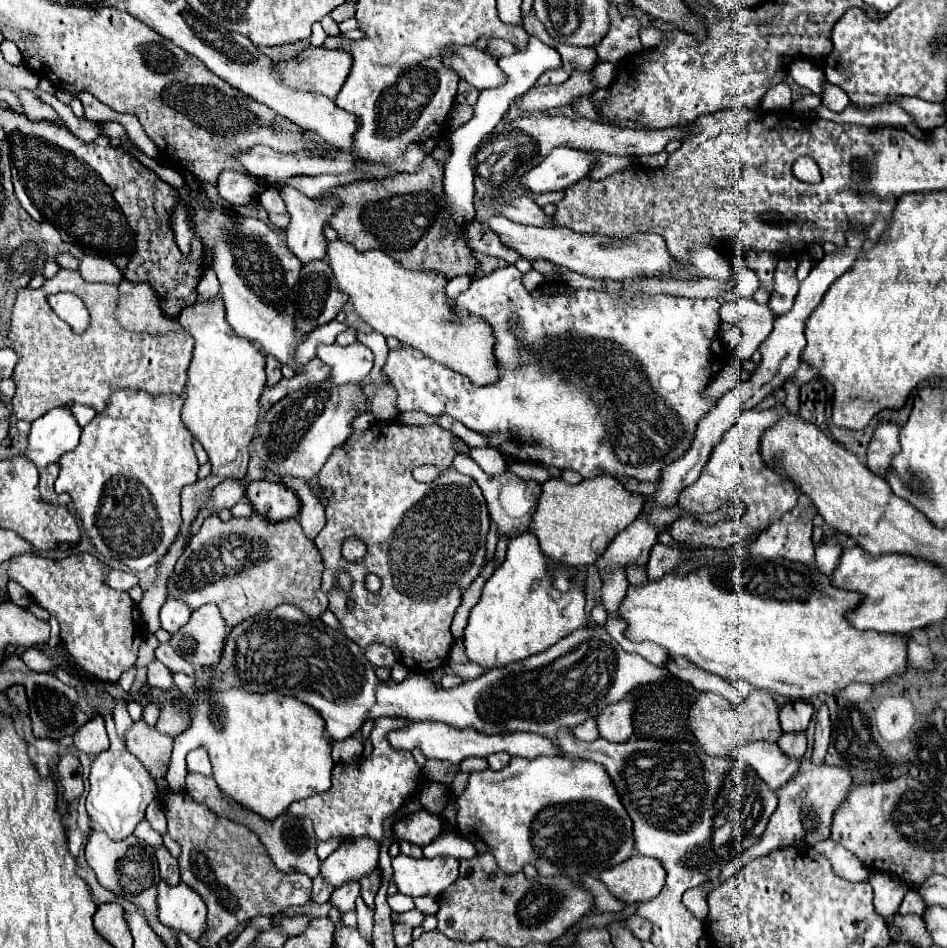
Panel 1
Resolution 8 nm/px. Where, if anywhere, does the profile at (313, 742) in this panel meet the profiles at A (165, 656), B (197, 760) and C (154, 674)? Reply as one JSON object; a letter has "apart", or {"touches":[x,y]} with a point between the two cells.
{"A":{"touches":[183,673]},"B":{"touches":[208,757]},"C":{"touches":[172,680]}}

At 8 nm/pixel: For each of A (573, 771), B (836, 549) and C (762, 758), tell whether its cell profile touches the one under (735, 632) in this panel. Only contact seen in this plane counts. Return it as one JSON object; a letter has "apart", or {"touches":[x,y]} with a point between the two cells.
{"A":"apart","B":{"touches":[820,570]},"C":"apart"}

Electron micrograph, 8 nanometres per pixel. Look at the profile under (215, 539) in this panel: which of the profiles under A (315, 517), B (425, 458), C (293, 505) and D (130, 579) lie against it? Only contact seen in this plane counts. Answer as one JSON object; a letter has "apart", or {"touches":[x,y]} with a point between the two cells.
{"A":{"touches":[303,530]},"B":{"touches":[318,549]},"C":{"touches":[274,520]},"D":"apart"}

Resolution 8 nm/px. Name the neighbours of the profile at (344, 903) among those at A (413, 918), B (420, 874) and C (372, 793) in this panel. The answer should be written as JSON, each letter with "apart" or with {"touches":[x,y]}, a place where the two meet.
{"A":"apart","B":"apart","C":"apart"}

